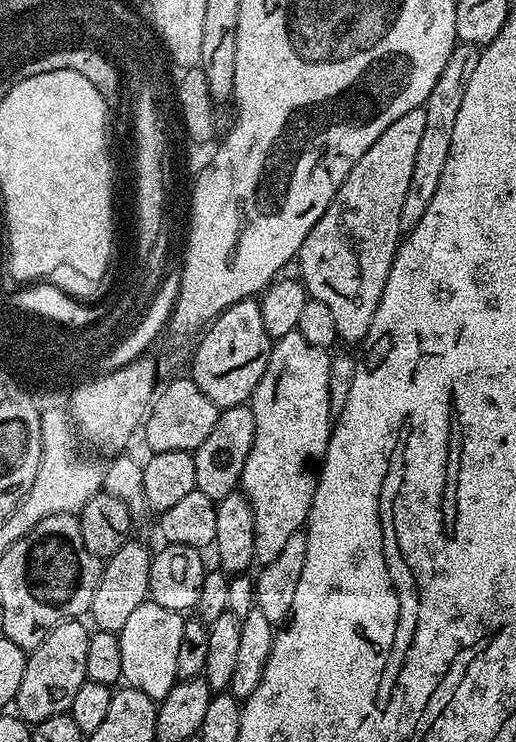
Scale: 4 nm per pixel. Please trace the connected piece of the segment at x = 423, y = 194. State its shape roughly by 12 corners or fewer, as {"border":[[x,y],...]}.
{"border":[[457,43],[424,103],[426,123],[402,201],[418,226],[442,182],[466,82],[481,49]]}

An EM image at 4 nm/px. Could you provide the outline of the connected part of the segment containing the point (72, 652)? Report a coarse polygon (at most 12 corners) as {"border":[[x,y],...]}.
{"border":[[63,620],[27,653],[15,715],[65,715],[88,679],[90,628]]}

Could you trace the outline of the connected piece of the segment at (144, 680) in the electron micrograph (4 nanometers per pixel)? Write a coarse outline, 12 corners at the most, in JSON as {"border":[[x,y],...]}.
{"border":[[150,598],[118,633],[122,680],[157,702],[178,681],[184,621]]}

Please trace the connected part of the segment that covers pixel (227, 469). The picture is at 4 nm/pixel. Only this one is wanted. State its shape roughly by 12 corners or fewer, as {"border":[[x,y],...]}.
{"border":[[248,404],[221,411],[192,453],[196,491],[219,501],[240,488],[254,446]]}

